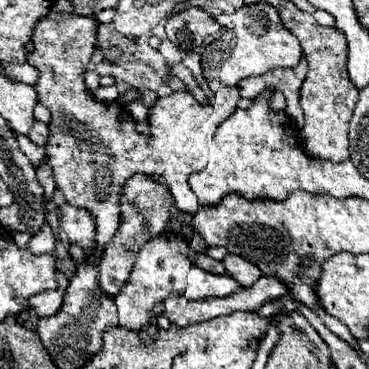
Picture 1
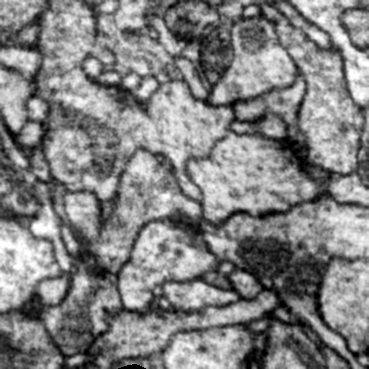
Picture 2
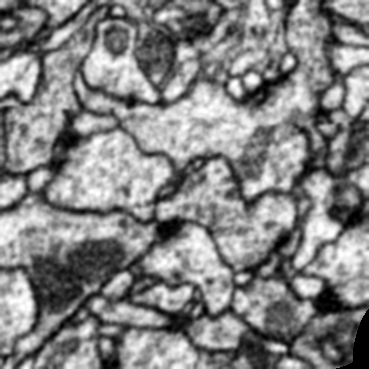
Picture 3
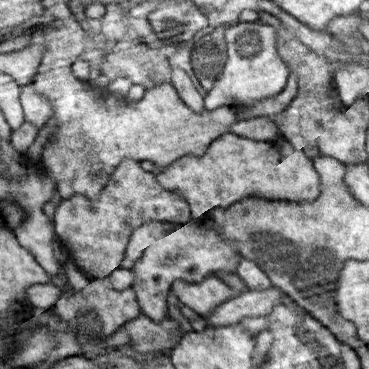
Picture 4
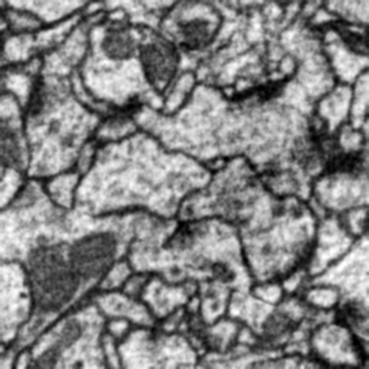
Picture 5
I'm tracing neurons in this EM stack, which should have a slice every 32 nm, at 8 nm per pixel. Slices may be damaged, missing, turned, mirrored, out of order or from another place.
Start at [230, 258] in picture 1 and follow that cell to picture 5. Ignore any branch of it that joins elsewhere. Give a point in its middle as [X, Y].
[118, 274]

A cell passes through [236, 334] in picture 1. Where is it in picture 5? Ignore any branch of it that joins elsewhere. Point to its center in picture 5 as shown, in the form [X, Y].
[154, 366]

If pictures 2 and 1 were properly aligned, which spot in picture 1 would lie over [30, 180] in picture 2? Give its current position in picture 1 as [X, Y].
[33, 190]

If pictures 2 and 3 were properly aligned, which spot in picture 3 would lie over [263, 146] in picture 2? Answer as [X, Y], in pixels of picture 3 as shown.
[90, 141]

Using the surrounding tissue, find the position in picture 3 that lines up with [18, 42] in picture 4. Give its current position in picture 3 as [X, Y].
[345, 35]

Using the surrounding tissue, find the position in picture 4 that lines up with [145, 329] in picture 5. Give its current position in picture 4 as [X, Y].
[223, 328]

